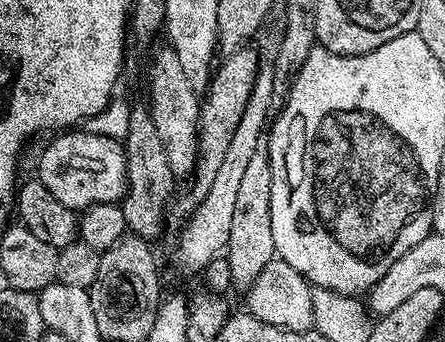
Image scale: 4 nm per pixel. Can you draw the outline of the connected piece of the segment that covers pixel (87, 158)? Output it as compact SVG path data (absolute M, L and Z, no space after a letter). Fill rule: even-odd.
M60 134L56 140L52 141L46 149L38 156L38 172L36 172L36 178L41 184L46 187L48 194L52 194L52 198L56 198L56 202L64 202L64 206L75 210L85 210L93 206L94 204L116 204L119 203L126 195L126 149L119 141L108 140L105 136L95 136L93 134L85 134L86 136L62 136L66 134Z

